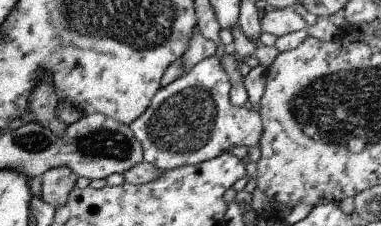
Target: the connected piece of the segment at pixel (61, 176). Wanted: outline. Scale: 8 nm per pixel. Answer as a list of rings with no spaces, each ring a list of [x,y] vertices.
[[[64,165],[44,171],[41,175],[40,197],[42,201],[48,203],[53,209],[64,205],[76,178],[76,175]]]

